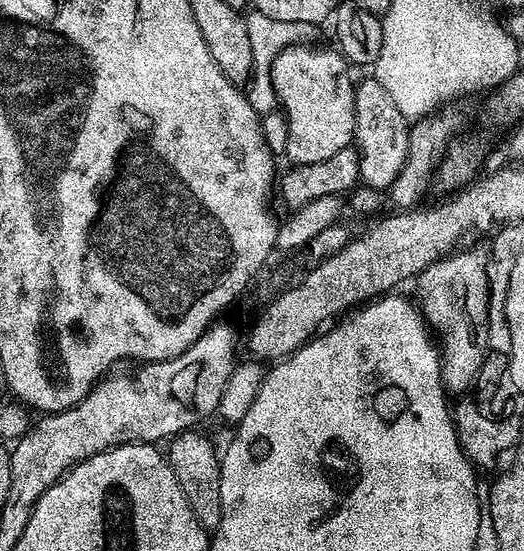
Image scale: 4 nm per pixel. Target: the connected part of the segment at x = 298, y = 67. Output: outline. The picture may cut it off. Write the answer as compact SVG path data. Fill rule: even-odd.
M317 43L293 45L274 60L270 77L280 108L289 128L284 156L290 157L293 165L323 163L339 151L350 148L355 141L355 81L349 78L351 66L345 57L333 47L320 49Z

